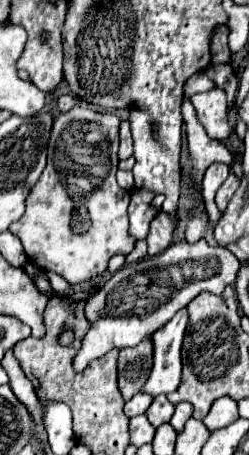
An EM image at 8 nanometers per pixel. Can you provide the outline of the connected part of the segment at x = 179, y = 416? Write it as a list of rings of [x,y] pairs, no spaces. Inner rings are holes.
[[[179,403],[179,405],[175,405],[175,413],[173,413],[173,417],[171,417],[171,425],[173,425],[173,429],[179,433],[179,431],[183,431],[183,425],[185,425],[185,421],[191,417],[191,413],[193,413],[193,405],[189,405],[189,403]]]

